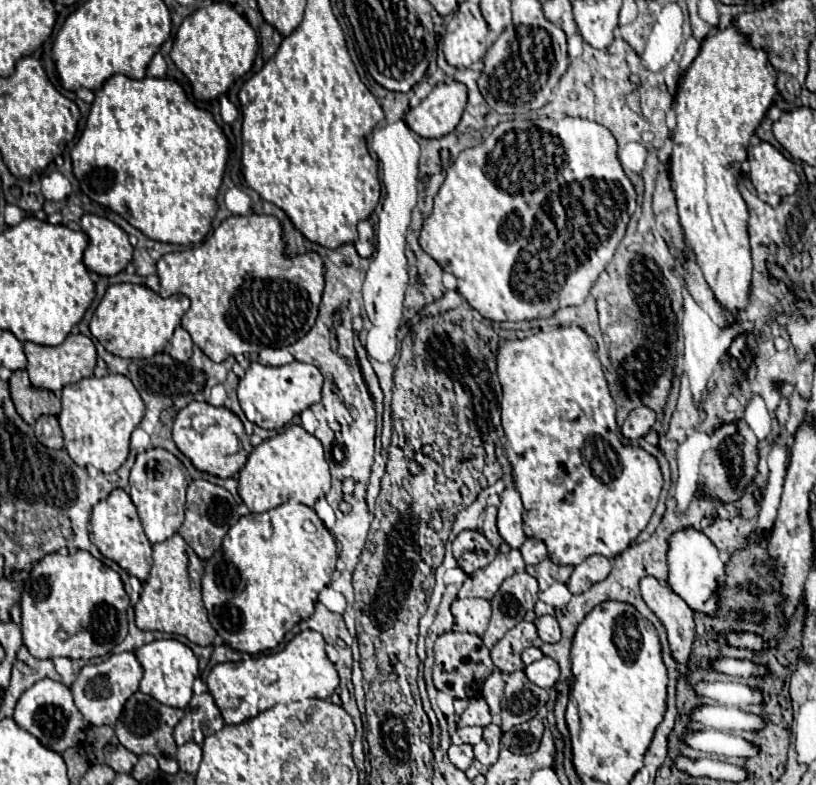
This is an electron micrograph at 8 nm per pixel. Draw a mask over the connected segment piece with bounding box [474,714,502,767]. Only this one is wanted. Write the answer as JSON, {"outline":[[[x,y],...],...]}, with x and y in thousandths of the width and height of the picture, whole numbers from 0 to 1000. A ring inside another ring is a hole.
{"outline":[[[614,910],[603,913],[603,921],[593,926],[593,939],[586,949],[581,949],[581,964],[583,969],[588,969],[593,977],[603,975],[610,967],[610,957],[613,957],[613,931]]]}

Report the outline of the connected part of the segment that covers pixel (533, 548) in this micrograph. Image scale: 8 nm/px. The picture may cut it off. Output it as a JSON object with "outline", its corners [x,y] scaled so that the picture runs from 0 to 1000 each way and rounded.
{"outline":[[[645,687],[642,694],[637,697],[637,704],[640,704],[645,720],[659,720],[672,707],[669,694],[659,687]]]}

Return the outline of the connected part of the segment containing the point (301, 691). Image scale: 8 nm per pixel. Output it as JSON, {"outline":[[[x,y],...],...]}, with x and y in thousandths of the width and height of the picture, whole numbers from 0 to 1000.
{"outline":[[[373,801],[341,832],[267,845],[260,850],[252,870],[267,903],[272,906],[275,918],[279,924],[297,921],[338,896],[358,896],[377,888],[402,890],[414,875],[414,857],[397,824],[400,817],[390,804]]]}

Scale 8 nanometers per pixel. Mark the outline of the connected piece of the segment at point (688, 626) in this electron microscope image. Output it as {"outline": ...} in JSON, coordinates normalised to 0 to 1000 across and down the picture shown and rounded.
{"outline":[[[789,735],[784,740],[784,755],[792,771],[806,783],[819,804],[819,817],[824,824],[824,837],[831,845],[833,857],[843,857],[843,839],[850,819],[850,778],[841,766],[828,758],[816,740],[804,735]]]}

